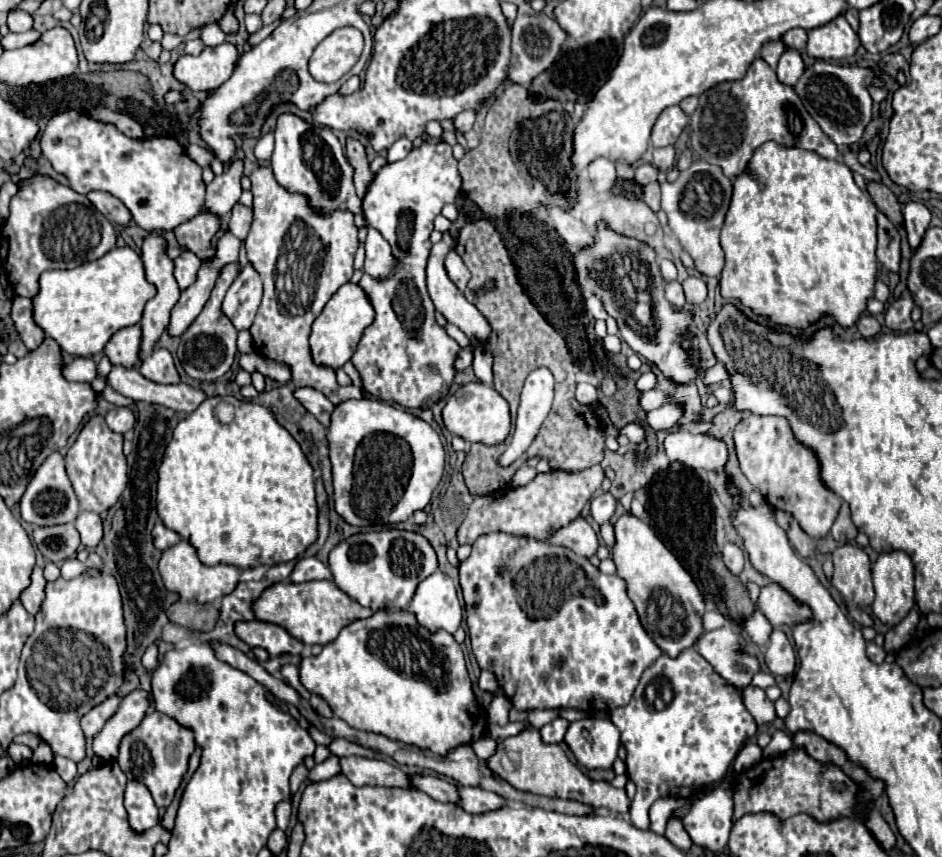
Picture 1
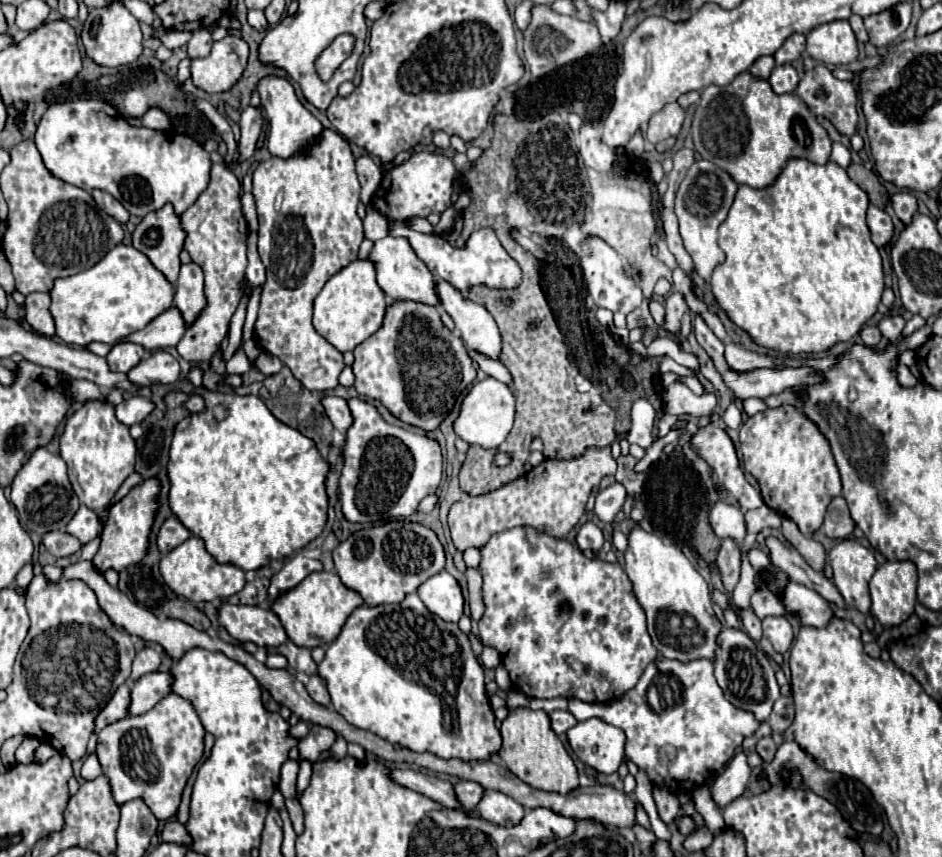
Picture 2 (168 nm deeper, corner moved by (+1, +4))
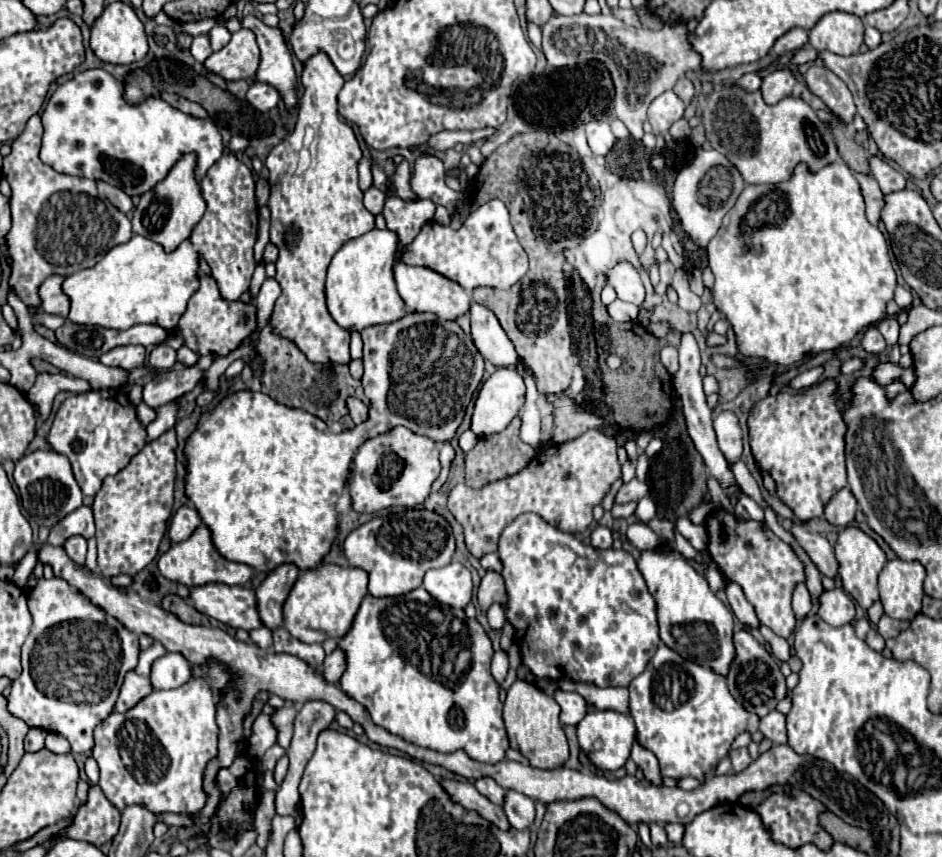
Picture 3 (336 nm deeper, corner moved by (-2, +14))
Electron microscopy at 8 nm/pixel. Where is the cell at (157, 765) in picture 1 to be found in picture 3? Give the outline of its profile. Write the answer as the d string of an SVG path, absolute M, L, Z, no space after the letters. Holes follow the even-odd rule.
M192 678L174 690L154 690L142 698L134 708L124 714L112 712L94 730L94 752L100 766L100 788L104 796L118 808L124 810L130 804L144 804L152 812L174 812L174 814L196 814L204 802L206 794L202 790L204 766L216 756L218 726L216 726L216 698L202 678Z

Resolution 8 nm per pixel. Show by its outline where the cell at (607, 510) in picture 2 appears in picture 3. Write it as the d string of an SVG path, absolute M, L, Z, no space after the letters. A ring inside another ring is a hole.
M636 478L634 480L630 480L630 482L626 482L626 484L622 484L622 488L618 490L618 494L616 494L616 504L626 504L626 502L630 502L630 500L640 500L642 496L646 496L648 494L648 486L644 484L644 482L638 482Z

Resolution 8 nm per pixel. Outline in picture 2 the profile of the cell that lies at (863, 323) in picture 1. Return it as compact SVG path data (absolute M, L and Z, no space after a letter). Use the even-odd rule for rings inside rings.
M865 326L859 336L865 346L877 346L881 342L881 332L877 326Z

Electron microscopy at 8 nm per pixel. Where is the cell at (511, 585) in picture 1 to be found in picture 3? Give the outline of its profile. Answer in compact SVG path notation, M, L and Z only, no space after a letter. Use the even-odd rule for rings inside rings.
M522 514L520 518L516 518L512 524L508 524L502 530L500 542L498 542L498 556L502 562L500 576L504 578L506 596L508 596L506 602L502 604L502 610L506 614L506 620L514 626L514 642L520 648L522 664L528 666L536 678L548 678L548 680L566 678L572 682L588 682L588 684L596 684L596 686L604 688L604 686L628 686L632 682L632 678L636 678L638 674L644 672L646 664L650 662L650 658L654 656L654 652L660 644L660 636L658 636L658 624L656 624L656 602L650 596L646 582L636 568L636 560L632 558L632 554L628 554L624 550L614 550L614 548L598 550L598 548L586 546L580 540L576 540L572 534L556 530L554 526L548 526L548 522L544 522L538 514Z

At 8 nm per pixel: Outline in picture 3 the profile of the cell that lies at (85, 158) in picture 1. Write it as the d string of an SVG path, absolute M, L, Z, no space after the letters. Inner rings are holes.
M102 68L84 70L76 74L72 80L60 84L56 92L50 96L46 110L42 112L42 126L44 126L42 148L40 148L42 162L52 166L56 172L104 180L112 186L120 186L128 196L140 196L152 190L152 186L156 186L160 178L166 178L168 170L172 170L172 166L184 154L190 154L190 152L196 154L198 182L204 178L208 168L222 158L222 152L224 152L222 136L210 120L182 114L170 104L166 104L160 96L156 98L152 96L142 104L132 106L122 98L122 90L124 90L122 82L118 82L114 76L110 76Z

